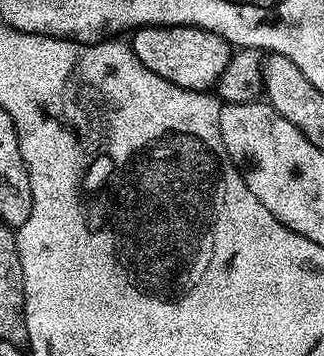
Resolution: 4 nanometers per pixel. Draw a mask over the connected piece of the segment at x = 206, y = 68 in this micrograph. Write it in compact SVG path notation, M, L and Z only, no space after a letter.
M151 26L137 29L133 36L132 47L136 58L140 58L152 74L160 74L160 78L188 90L204 92L213 89L220 74L224 74L224 66L228 66L230 61L232 45L203 28Z

